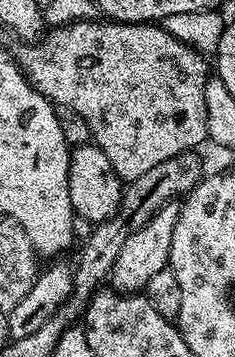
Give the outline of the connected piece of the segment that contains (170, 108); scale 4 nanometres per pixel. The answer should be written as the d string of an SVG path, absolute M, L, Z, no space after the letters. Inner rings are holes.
M98 17L82 19L76 20L74 23L65 23L62 26L51 26L41 37L33 41L23 42L21 46L18 55L16 51L16 62L20 70L26 74L27 81L51 103L58 107L72 109L72 113L84 117L94 146L104 153L104 157L108 157L108 161L112 161L112 169L116 169L116 173L122 180L129 181L136 177L144 177L144 173L148 173L148 169L156 169L156 165L160 165L160 161L168 161L168 157L176 157L185 151L201 148L201 143L207 142L206 110L204 109L204 85L208 78L208 72L206 72L207 56L172 36L161 25L154 23L115 23L103 21Z

